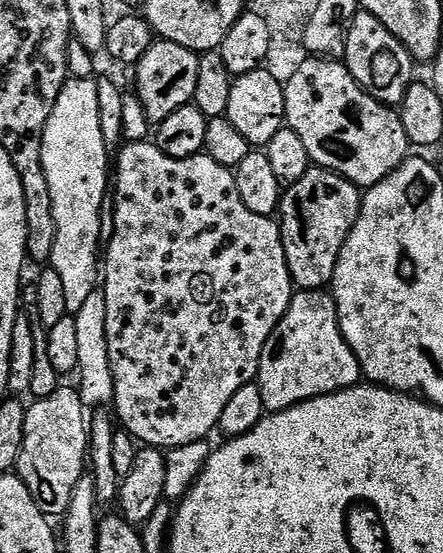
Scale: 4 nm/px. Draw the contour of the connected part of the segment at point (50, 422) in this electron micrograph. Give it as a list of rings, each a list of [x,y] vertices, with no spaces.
[[[68,385],[59,387],[54,393],[50,393],[50,397],[36,399],[33,404],[28,407],[26,413],[26,433],[22,441],[20,460],[16,463],[16,471],[20,479],[26,481],[26,489],[30,489],[34,501],[38,501],[45,515],[64,517],[68,514],[68,506],[74,497],[78,481],[86,475],[86,464],[89,462],[90,419],[88,415],[84,416],[86,408],[79,390],[72,388],[71,391]]]

